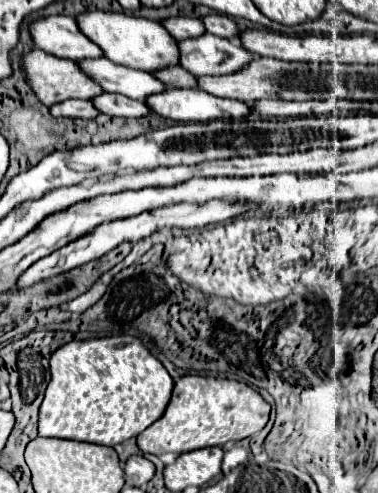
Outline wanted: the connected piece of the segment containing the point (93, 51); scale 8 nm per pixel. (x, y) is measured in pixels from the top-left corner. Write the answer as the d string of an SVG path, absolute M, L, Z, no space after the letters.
M45 16L29 24L29 34L33 44L57 58L81 60L81 58L101 58L103 52L91 40L87 40L73 18L69 16Z

